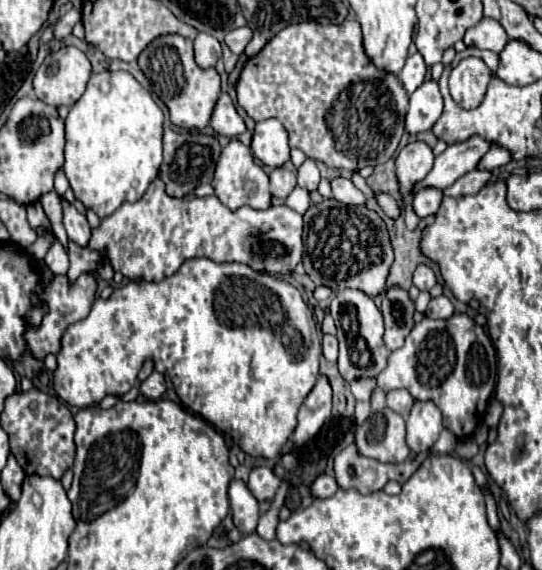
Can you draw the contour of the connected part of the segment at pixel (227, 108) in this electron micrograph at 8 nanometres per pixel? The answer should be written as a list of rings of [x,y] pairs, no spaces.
[[[221,92],[217,104],[215,104],[215,110],[213,110],[213,116],[211,116],[211,124],[209,124],[217,134],[223,134],[223,136],[229,136],[229,138],[235,138],[239,134],[245,132],[245,124],[241,120],[241,116],[237,114],[231,98],[227,92]]]

